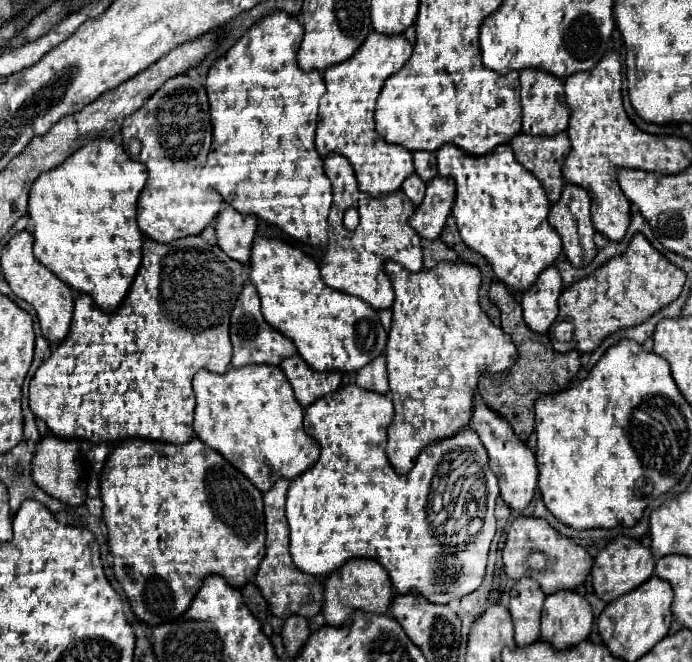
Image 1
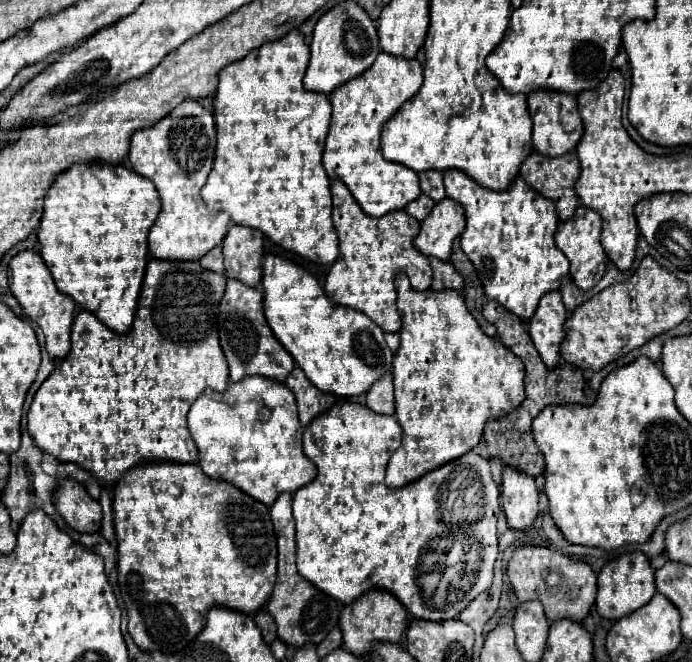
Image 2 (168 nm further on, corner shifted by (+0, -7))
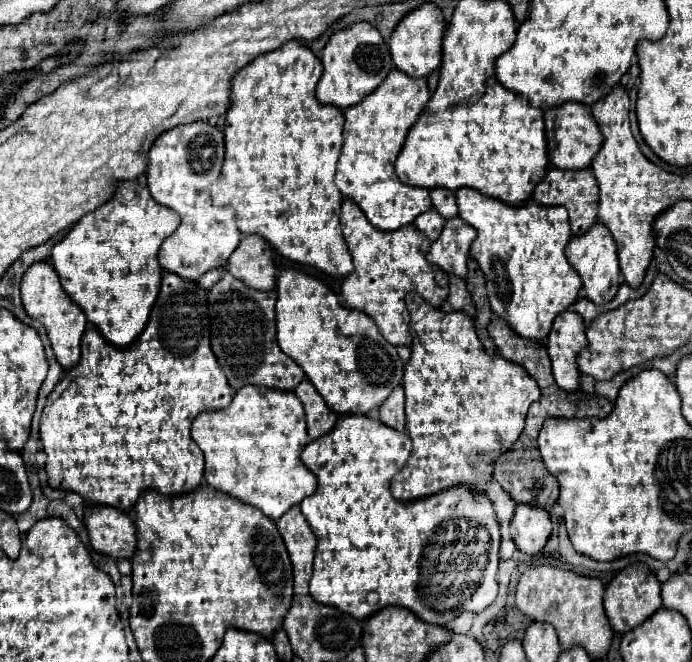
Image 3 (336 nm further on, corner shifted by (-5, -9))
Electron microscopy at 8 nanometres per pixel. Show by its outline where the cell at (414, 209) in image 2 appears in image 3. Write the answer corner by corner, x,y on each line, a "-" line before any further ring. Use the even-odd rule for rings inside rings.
430,208
430,212
424,212
424,216
418,216
414,220
414,226
420,228
430,240
436,240
436,236
440,234
444,226
444,218
434,208

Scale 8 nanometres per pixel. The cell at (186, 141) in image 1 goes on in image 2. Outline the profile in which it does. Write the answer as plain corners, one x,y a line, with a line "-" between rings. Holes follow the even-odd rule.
185,100
157,124
137,130
131,138
129,162
137,174
155,184
163,202
161,214
149,230
151,258
193,262
223,242
230,217
217,210
216,205
222,204
209,180
215,164
215,120
199,102

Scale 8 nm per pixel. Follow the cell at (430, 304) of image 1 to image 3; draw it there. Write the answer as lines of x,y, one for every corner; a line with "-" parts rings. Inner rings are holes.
416,292
406,296
406,308
410,312
412,356
404,368
402,386
406,392
406,432
410,434
414,448
404,468
392,480
392,496
396,500
416,500
456,484
468,484
472,490
486,490
494,460
518,440
528,406
540,398
538,384
522,366
504,360
502,356
486,354
476,336
474,318
466,312
444,314
440,308
428,306

